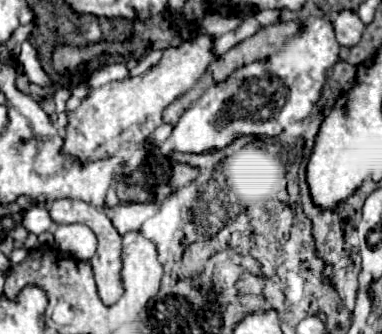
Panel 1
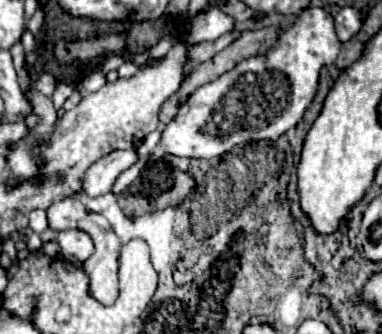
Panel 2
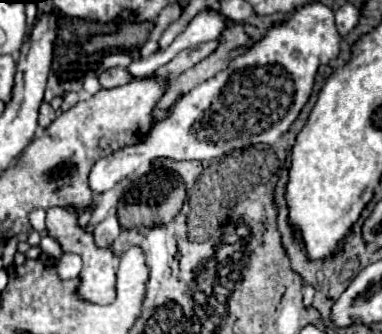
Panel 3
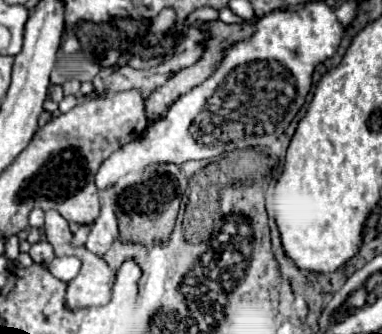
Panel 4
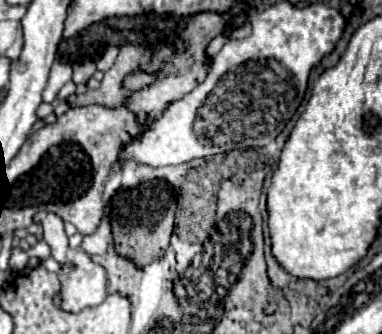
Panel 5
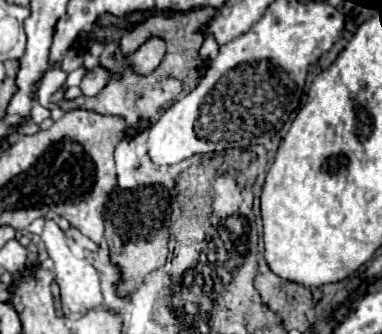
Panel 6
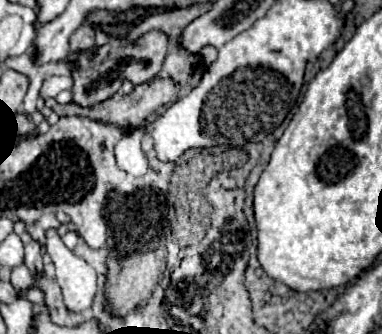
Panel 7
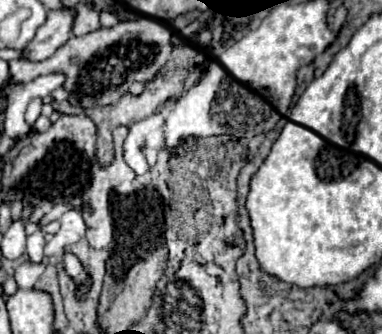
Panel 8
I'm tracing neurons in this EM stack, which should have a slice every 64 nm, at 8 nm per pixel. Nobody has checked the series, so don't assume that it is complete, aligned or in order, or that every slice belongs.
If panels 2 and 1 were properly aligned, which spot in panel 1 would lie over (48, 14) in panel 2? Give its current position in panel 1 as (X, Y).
(48, 14)

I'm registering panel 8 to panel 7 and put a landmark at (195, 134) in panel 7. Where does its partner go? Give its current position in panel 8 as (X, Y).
(198, 129)

